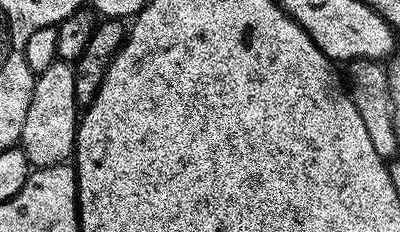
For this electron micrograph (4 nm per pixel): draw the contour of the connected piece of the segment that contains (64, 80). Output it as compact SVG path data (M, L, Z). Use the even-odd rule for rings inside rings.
M60 59L47 66L47 70L36 73L31 102L27 106L27 118L23 118L19 141L23 154L34 169L64 164L74 155L79 123L79 105L75 98L76 81L74 65Z

